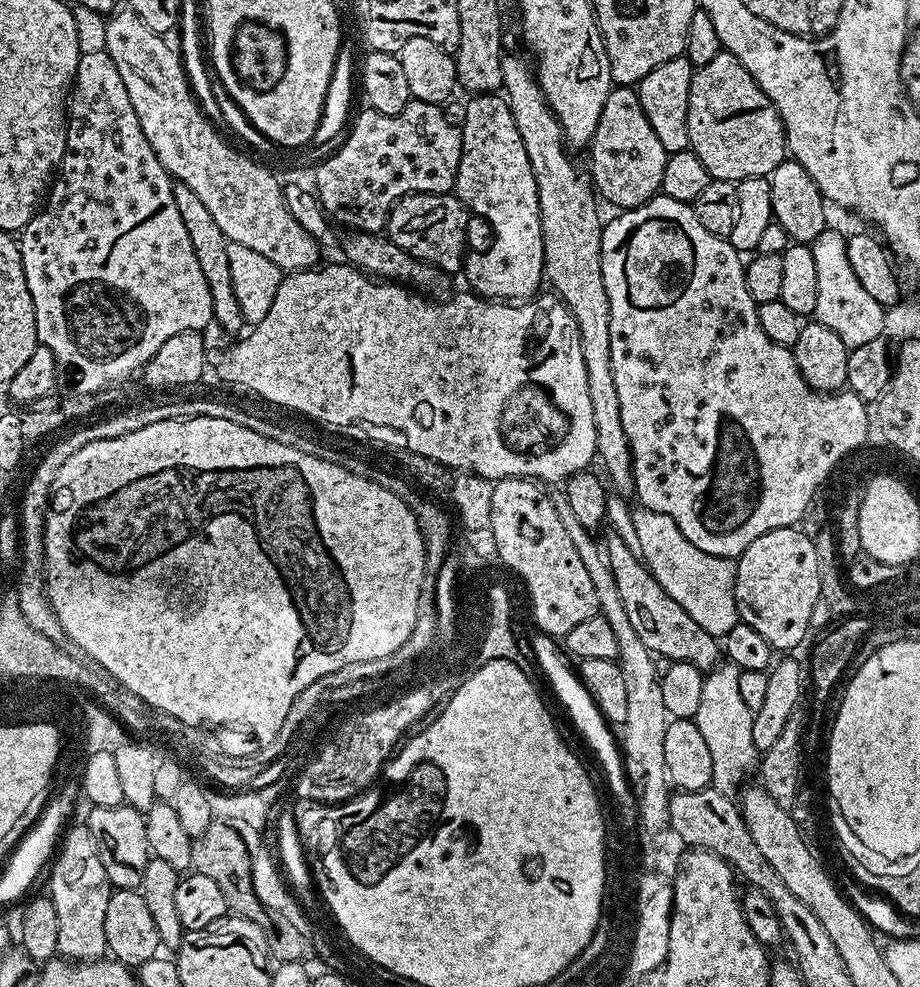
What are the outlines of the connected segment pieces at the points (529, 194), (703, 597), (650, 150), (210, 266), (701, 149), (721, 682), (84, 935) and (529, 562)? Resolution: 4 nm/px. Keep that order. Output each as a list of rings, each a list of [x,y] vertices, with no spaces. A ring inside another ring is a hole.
[[[476,94],[469,100],[472,101],[464,108],[464,124],[460,128],[462,158],[454,194],[473,217],[484,216],[492,227],[492,245],[485,252],[469,251],[465,255],[462,277],[471,291],[486,300],[531,300],[541,291],[544,280],[542,222],[534,170],[503,95]]]
[[[636,506],[632,512],[632,532],[636,535],[634,544],[638,549],[640,559],[654,574],[654,578],[662,586],[662,590],[666,590],[666,594],[670,594],[670,598],[674,598],[674,602],[678,602],[678,606],[682,606],[682,610],[686,610],[686,614],[690,614],[690,618],[694,618],[694,622],[698,622],[698,626],[702,626],[702,630],[706,630],[706,634],[723,638],[730,630],[734,630],[734,626],[738,622],[736,566],[729,557],[706,554],[706,550],[698,550],[698,546],[694,546],[694,542],[690,542],[690,538],[686,538],[686,534],[682,534],[682,530],[678,530],[678,526],[674,522],[674,518],[670,518],[670,514],[658,514],[643,506]]]
[[[632,86],[613,87],[612,93],[606,98],[606,106],[602,106],[602,118],[598,118],[598,126],[594,130],[594,138],[590,145],[592,152],[592,172],[590,179],[601,201],[609,200],[616,210],[627,210],[642,206],[660,192],[662,186],[662,170],[666,170],[666,162],[670,153],[658,142],[650,122],[642,114],[640,97],[637,89]]]
[[[173,183],[174,202],[178,202],[178,214],[182,214],[182,223],[186,226],[186,234],[190,234],[190,246],[194,246],[194,254],[198,257],[198,266],[206,278],[206,286],[210,286],[212,299],[212,318],[218,325],[221,324],[228,332],[236,332],[245,327],[242,318],[242,306],[238,306],[238,298],[234,295],[234,282],[230,282],[230,257],[226,255],[230,241],[218,222],[210,214],[210,209],[198,199],[198,194],[190,190],[190,186]]]
[[[727,50],[693,71],[686,126],[688,148],[714,180],[739,182],[755,176],[769,177],[786,158],[784,124],[776,108],[746,66]]]
[[[727,662],[721,663],[707,673],[702,686],[702,703],[698,705],[698,714],[694,718],[698,730],[702,730],[702,738],[705,739],[706,746],[710,749],[710,758],[714,762],[712,784],[725,794],[731,793],[733,791],[731,788],[739,789],[745,783],[745,781],[743,782],[744,775],[747,772],[755,773],[758,768],[758,753],[754,746],[754,726],[752,725],[754,714],[750,710],[750,706],[746,706],[745,699],[742,698],[738,686],[740,674],[739,668],[735,668],[733,664]]]
[[[87,826],[67,829],[54,859],[47,895],[58,910],[58,953],[65,960],[99,960],[108,952],[106,946],[106,906],[114,891],[101,866],[94,838]]]
[[[511,476],[505,480],[495,481],[492,485],[490,520],[488,528],[492,536],[491,543],[496,544],[499,563],[513,568],[524,579],[528,587],[528,596],[532,599],[532,616],[536,619],[535,627],[553,638],[563,638],[574,626],[586,622],[586,618],[597,615],[598,598],[594,594],[594,582],[590,582],[590,574],[586,574],[586,566],[582,566],[582,558],[578,558],[578,550],[574,550],[574,542],[570,542],[570,534],[566,534],[566,526],[556,513],[555,503],[543,492],[541,485],[531,478]]]

